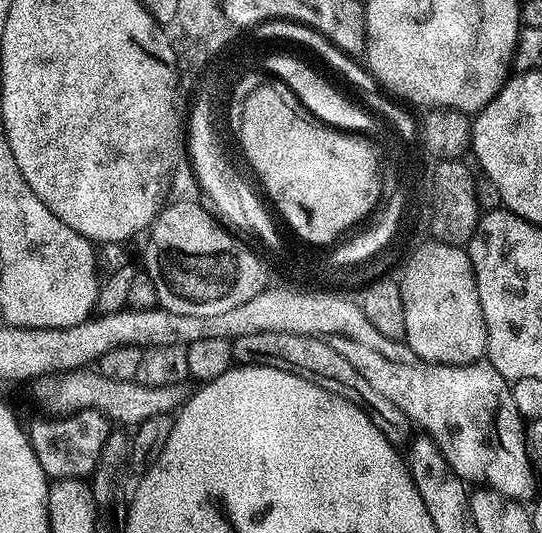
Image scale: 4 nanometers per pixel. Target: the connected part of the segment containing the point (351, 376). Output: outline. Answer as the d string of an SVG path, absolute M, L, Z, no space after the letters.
M284 332L245 334L233 341L231 355L240 365L260 364L292 372L321 386L321 390L329 390L333 394L353 402L353 406L357 406L362 412L369 414L369 422L373 422L373 426L377 426L377 430L381 430L381 434L385 434L385 438L389 438L391 444L403 446L412 439L411 419L401 410L397 410L397 406L393 406L393 402L389 402L389 398L385 398L385 394L373 390L373 386L369 386L369 382L365 382L365 378L361 378L361 374L357 374L357 370L353 370L353 366L349 366L349 362L345 362L345 358L341 358L341 354L337 354L337 350L333 350L333 346L329 346L323 340Z

